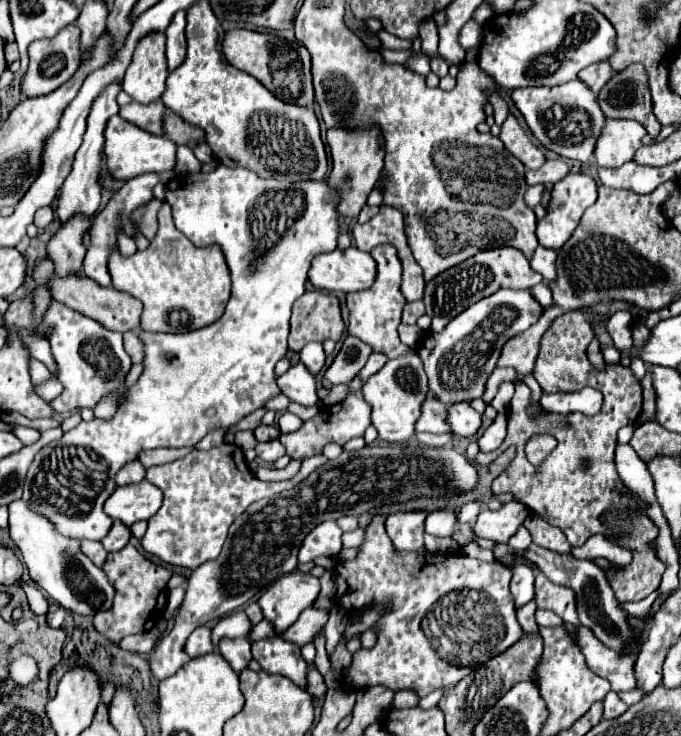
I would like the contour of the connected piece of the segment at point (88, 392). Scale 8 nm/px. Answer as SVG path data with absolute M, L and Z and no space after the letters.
M54 302L44 314L44 328L52 328L48 342L52 346L54 358L58 362L58 380L64 386L64 394L52 402L52 408L62 412L78 412L82 408L94 408L106 394L120 392L118 404L128 396L126 376L132 368L132 360L124 350L122 334L110 332L96 324L94 320L74 312L72 308Z

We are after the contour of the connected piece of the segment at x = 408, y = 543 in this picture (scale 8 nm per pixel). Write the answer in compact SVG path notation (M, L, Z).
M398 512L388 516L386 532L398 552L424 548L424 512Z

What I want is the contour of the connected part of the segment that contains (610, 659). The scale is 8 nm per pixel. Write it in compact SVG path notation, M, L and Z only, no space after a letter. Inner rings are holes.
M576 628L578 630L578 644L586 658L586 664L592 672L596 672L600 678L606 678L614 692L626 692L636 688L636 676L634 676L634 656L624 656L618 652L612 652L612 648L604 646L588 628Z

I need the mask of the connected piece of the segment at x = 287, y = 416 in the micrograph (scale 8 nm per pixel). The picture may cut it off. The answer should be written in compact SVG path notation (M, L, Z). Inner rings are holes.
M284 412L284 414L280 416L280 420L278 420L278 426L280 426L280 432L284 434L284 432L292 432L292 430L300 428L300 426L302 426L302 420L300 420L296 414Z

